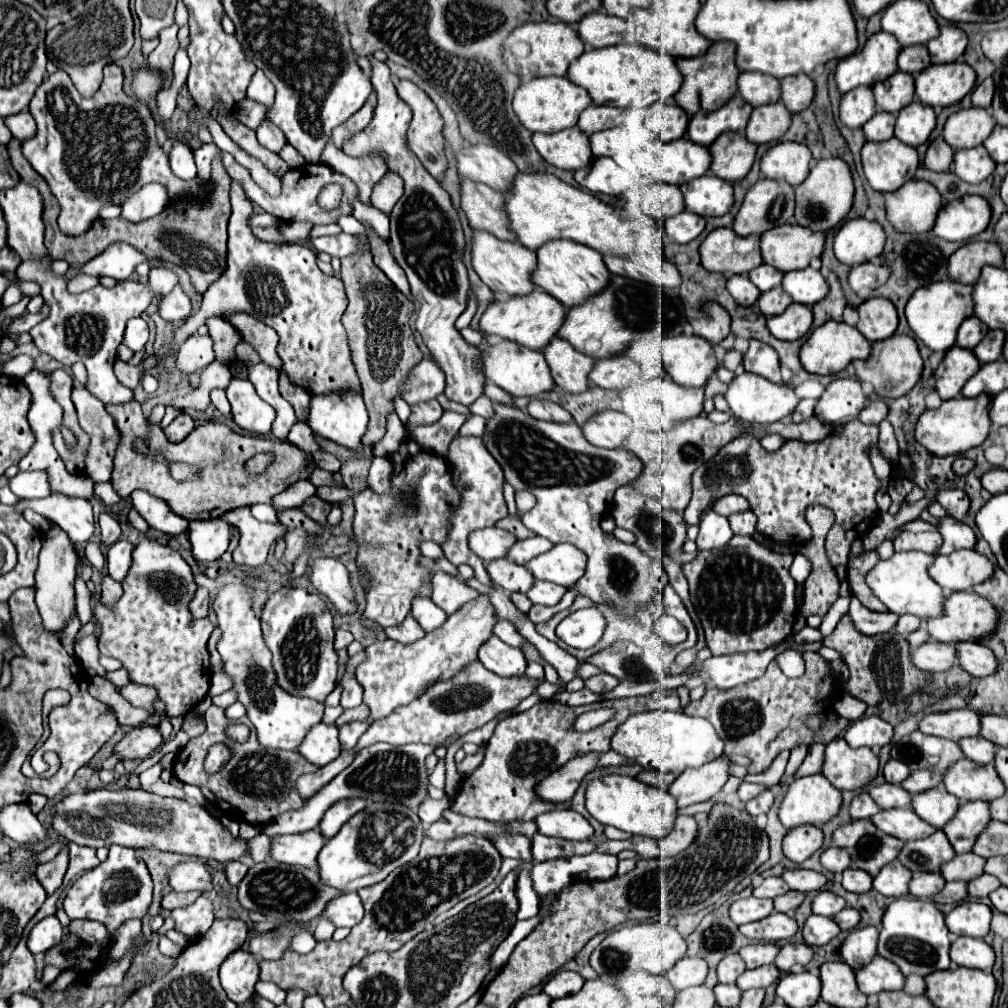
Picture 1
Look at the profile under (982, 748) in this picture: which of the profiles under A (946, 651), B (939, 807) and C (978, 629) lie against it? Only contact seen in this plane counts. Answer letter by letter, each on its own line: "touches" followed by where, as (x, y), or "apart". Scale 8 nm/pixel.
A: apart
B: apart
C: apart

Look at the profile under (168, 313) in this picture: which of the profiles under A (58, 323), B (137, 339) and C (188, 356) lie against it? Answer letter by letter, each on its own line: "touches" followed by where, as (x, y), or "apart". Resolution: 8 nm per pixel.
A: touches (170, 292)
B: apart
C: apart

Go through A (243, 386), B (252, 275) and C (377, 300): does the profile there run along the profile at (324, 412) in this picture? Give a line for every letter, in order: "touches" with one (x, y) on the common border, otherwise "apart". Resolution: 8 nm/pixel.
A: apart
B: touches (337, 392)
C: touches (368, 419)

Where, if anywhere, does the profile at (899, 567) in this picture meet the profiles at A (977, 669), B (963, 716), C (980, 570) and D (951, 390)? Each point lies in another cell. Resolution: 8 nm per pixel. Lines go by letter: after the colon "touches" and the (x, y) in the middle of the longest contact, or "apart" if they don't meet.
A: apart
B: apart
C: touches (933, 579)
D: apart

